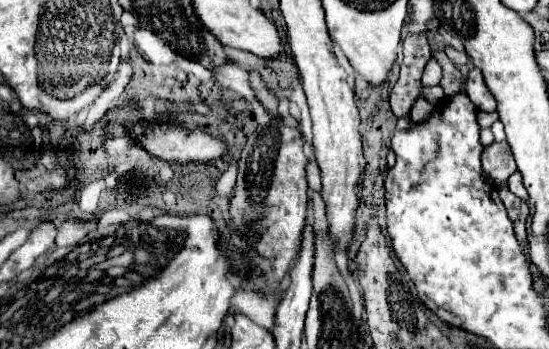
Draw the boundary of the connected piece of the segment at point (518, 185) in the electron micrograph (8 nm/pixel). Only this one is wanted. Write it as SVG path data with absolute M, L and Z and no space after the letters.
M513 173L513 175L509 177L507 185L509 185L509 189L511 189L517 197L527 199L527 191L525 191L525 187L523 187L523 179L521 179L521 175L519 175L519 173Z

